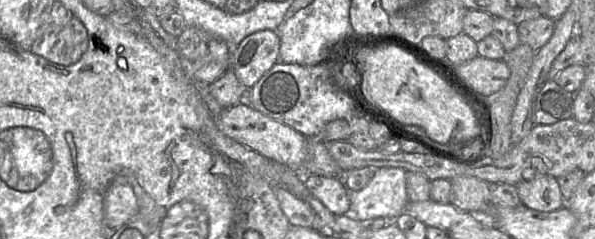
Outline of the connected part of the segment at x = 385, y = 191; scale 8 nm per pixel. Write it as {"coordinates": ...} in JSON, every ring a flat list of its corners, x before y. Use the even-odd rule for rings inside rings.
{"coordinates":[[380,168,362,190,347,188,350,214,362,223,370,223,376,218,395,220,406,211,409,203,406,176,402,168]]}

